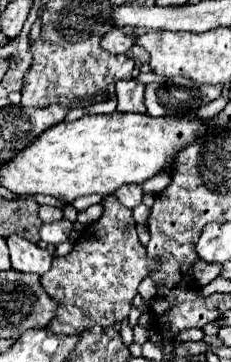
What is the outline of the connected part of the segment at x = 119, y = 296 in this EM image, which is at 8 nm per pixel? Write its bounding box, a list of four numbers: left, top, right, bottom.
[40,194,160,334]

